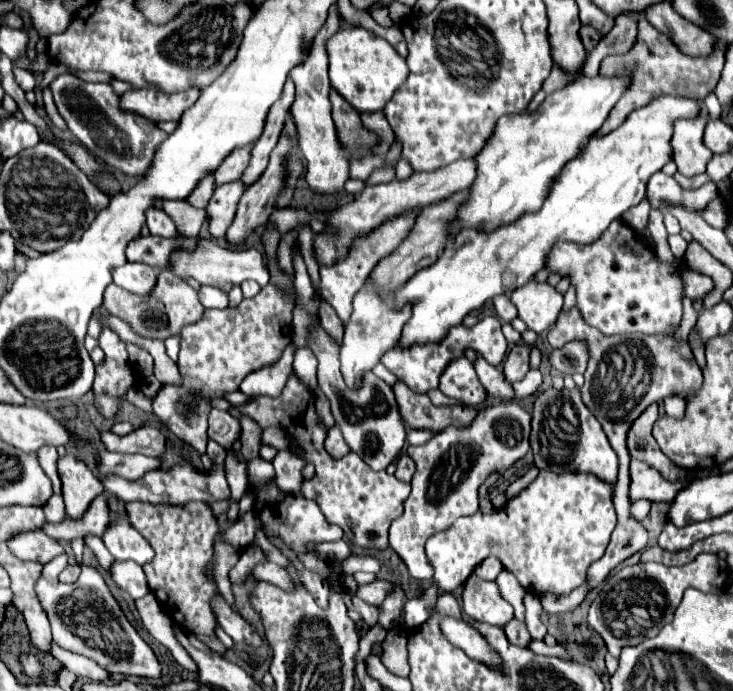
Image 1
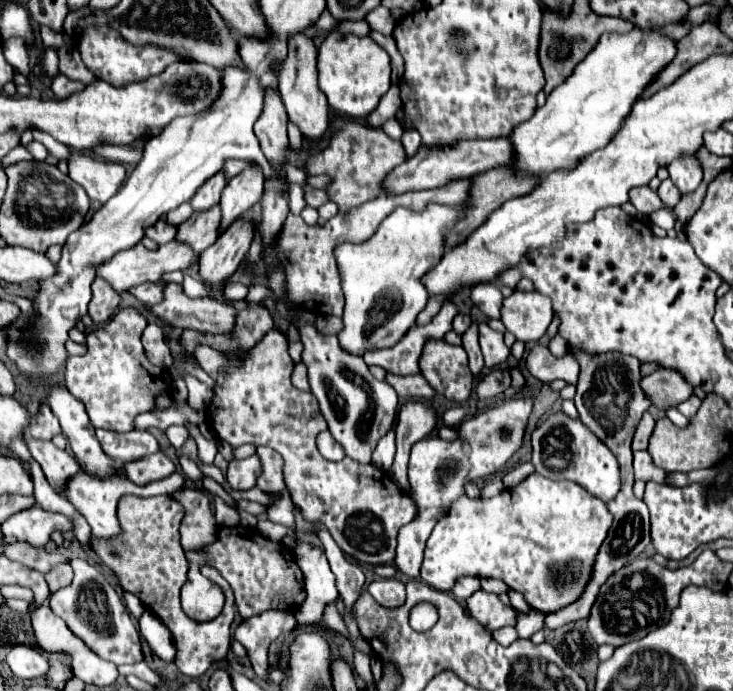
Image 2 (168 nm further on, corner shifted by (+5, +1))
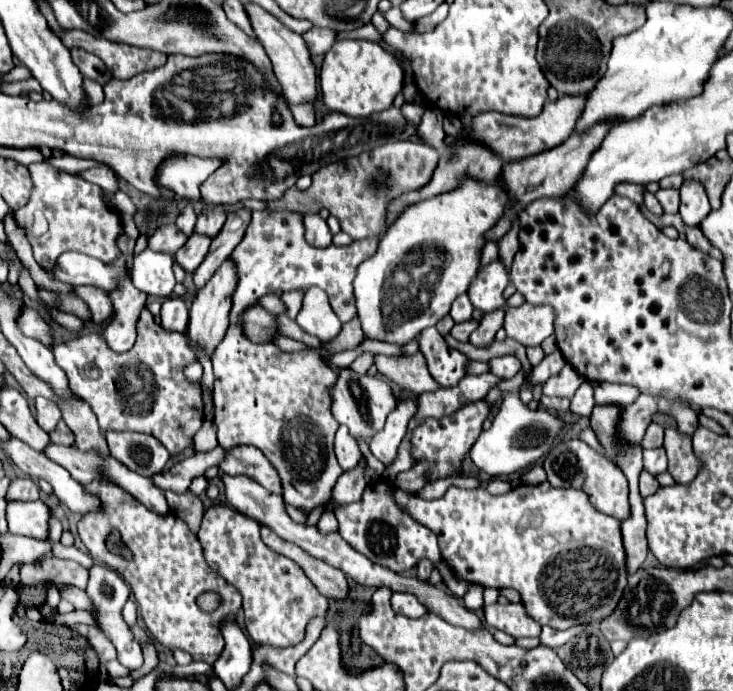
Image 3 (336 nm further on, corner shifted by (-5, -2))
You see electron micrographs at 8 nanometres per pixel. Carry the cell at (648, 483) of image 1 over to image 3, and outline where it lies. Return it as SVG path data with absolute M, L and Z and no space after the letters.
M662 448L644 450L644 470L652 476L666 472L666 452Z

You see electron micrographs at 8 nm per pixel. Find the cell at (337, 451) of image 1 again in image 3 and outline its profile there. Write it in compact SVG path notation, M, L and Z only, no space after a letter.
M340 426L338 432L336 432L334 452L336 452L336 458L338 458L338 462L340 462L340 466L344 470L354 468L360 462L360 458L362 458L360 448L358 448L356 440L348 434L348 428L346 426Z

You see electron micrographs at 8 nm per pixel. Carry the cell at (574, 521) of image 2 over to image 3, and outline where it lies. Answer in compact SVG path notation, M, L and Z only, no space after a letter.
M542 482L536 486L522 484L502 496L490 496L484 488L464 490L452 486L442 498L428 502L408 496L404 490L396 488L396 498L404 502L404 508L412 514L412 518L424 522L424 526L438 536L442 560L454 576L484 588L492 586L518 590L522 594L524 608L542 626L548 624L564 630L574 624L596 622L612 614L620 594L624 592L626 570L620 520L592 508L584 490L554 488L550 482Z

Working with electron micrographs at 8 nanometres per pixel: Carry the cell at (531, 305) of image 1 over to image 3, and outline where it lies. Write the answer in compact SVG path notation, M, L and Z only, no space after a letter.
M526 302L518 308L506 310L504 330L524 346L540 346L554 334L554 320L556 312L552 306L534 306Z

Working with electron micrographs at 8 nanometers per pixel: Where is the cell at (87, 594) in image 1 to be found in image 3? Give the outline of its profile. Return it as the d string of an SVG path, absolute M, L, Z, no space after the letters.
M94 564L90 568L90 578L88 578L88 586L86 586L86 594L92 600L92 616L96 620L96 624L100 626L100 630L104 630L106 638L114 644L114 648L118 650L118 662L130 670L136 670L142 666L142 648L136 642L136 638L130 632L130 626L124 622L122 618L122 608L128 600L130 588L128 584L112 570L106 566L98 566Z

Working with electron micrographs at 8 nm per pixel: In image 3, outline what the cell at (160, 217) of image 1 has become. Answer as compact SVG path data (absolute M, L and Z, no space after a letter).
M166 224L166 226L160 226L152 234L152 238L148 238L148 248L156 252L176 254L176 250L180 250L186 240L188 236L176 224Z

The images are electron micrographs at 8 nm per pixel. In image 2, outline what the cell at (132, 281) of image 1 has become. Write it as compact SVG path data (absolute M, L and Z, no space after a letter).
M142 283L142 285L138 285L138 287L132 287L130 289L130 293L138 299L138 301L142 301L144 305L158 305L160 301L162 301L162 283Z

